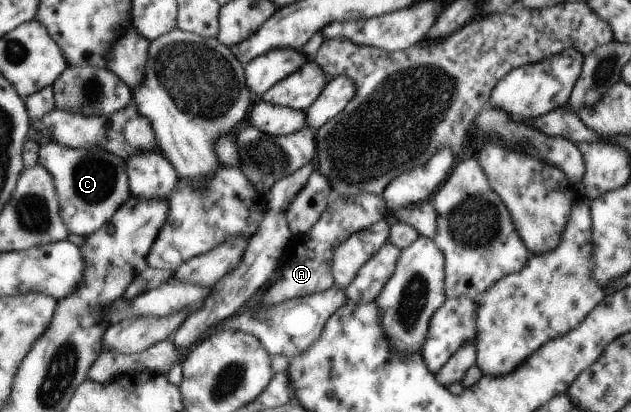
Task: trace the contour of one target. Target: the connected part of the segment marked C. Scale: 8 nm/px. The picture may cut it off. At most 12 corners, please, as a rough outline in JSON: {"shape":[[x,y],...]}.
{"shape":[[40,145],[68,231],[92,235],[131,196],[102,148]]}

